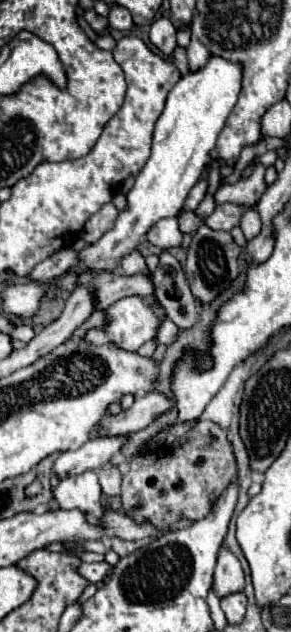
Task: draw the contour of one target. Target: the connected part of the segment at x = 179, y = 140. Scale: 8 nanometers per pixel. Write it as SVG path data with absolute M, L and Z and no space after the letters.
M211 57L201 71L187 73L169 91L165 111L161 113L155 133L151 157L135 177L135 185L127 193L127 207L119 211L113 227L95 243L87 243L77 251L77 267L87 271L117 271L121 259L139 247L139 241L147 231L163 217L175 217L183 201L187 199L191 187L201 179L209 163L209 153L237 103L241 91L241 65L233 65L225 59Z

